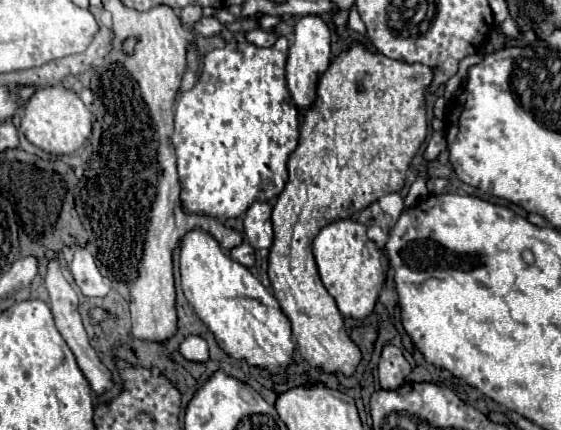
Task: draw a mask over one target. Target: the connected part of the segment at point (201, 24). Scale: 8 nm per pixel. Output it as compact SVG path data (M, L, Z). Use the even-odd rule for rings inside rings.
M203 17L201 21L197 21L197 25L193 25L193 33L203 35L203 37L213 37L213 35L217 35L223 29L225 27L215 17Z

